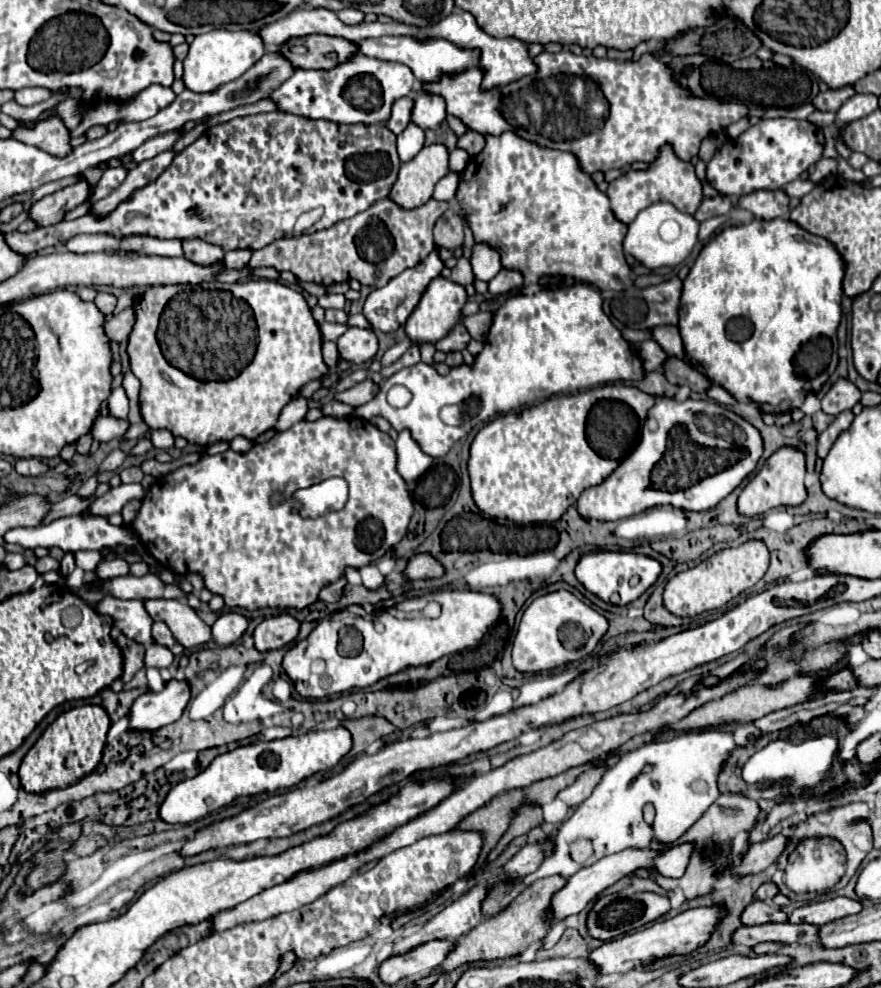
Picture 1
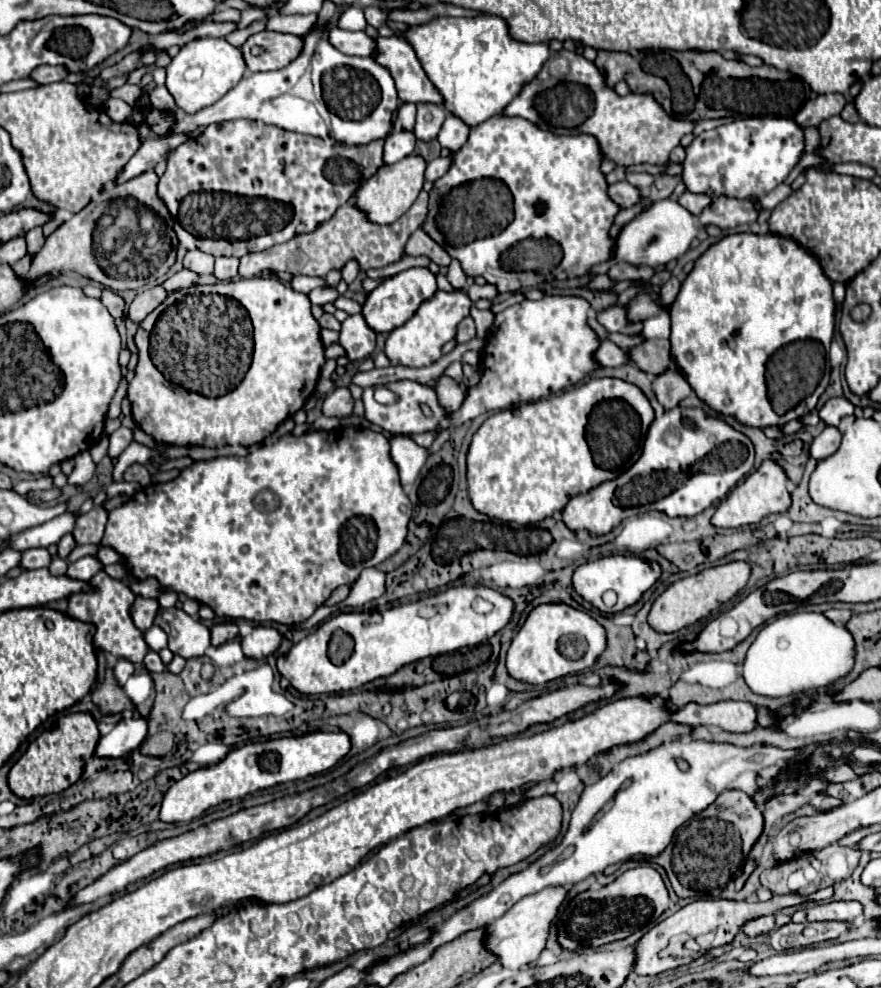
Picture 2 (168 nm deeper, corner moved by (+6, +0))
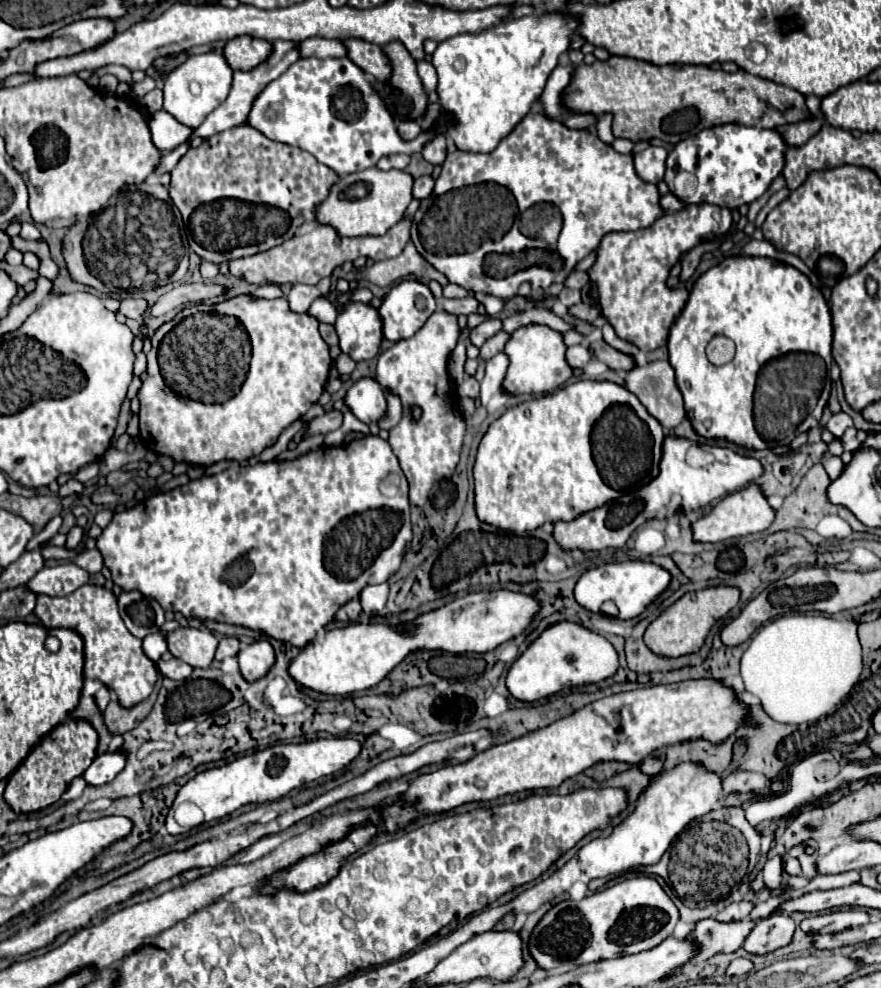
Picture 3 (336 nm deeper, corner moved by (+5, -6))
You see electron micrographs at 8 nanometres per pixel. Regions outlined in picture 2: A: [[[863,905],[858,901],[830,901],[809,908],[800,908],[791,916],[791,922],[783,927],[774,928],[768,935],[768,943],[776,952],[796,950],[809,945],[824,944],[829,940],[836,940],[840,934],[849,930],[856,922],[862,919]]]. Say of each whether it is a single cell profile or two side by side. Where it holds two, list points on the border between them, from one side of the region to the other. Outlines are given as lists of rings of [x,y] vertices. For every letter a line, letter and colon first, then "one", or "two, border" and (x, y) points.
A: two, border (791, 922), (840, 920), (852, 923)

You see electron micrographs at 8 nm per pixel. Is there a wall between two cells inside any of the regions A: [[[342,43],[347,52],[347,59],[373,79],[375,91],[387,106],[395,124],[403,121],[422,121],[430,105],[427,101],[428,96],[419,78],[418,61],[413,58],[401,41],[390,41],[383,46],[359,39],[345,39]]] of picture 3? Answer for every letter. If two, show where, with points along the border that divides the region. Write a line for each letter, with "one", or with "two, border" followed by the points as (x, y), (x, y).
A: two, border (381, 46), (380, 50), (386, 58), (390, 68), (390, 75), (384, 81), (373, 80)

